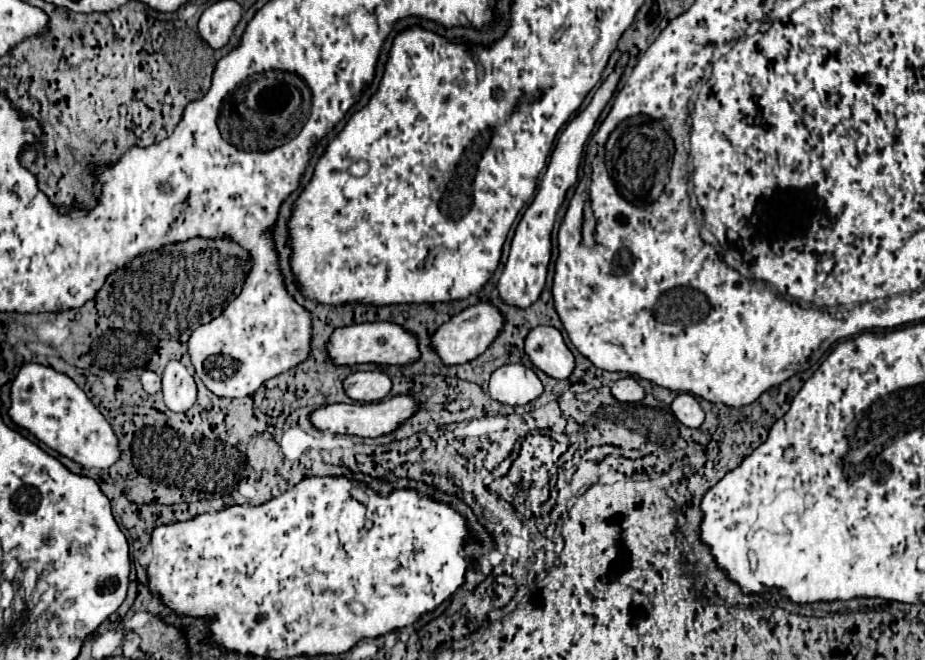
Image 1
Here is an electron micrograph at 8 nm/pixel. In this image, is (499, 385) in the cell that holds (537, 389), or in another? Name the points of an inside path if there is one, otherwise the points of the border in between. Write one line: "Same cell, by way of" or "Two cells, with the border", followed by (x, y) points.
Same cell, by way of (518, 385)

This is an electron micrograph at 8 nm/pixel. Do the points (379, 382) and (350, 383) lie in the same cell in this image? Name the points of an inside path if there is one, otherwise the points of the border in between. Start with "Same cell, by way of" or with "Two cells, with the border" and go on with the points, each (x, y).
Same cell, by way of (358, 377)

